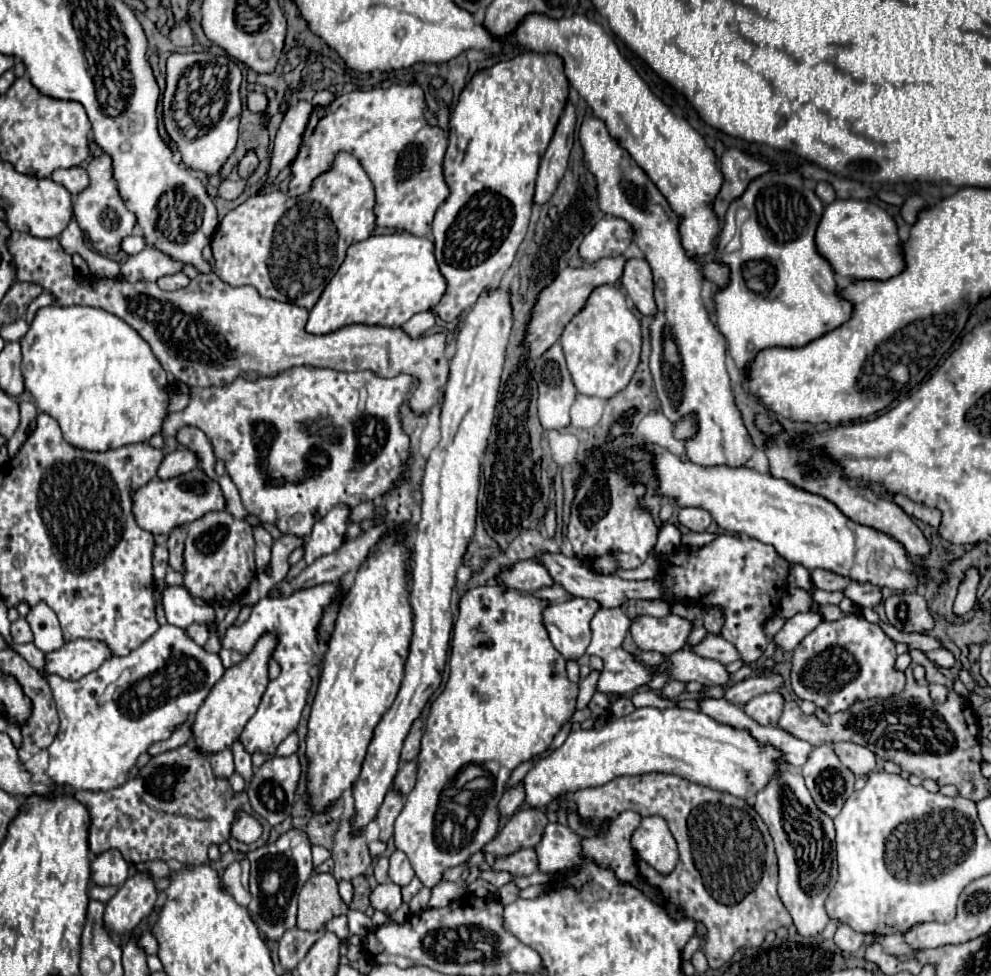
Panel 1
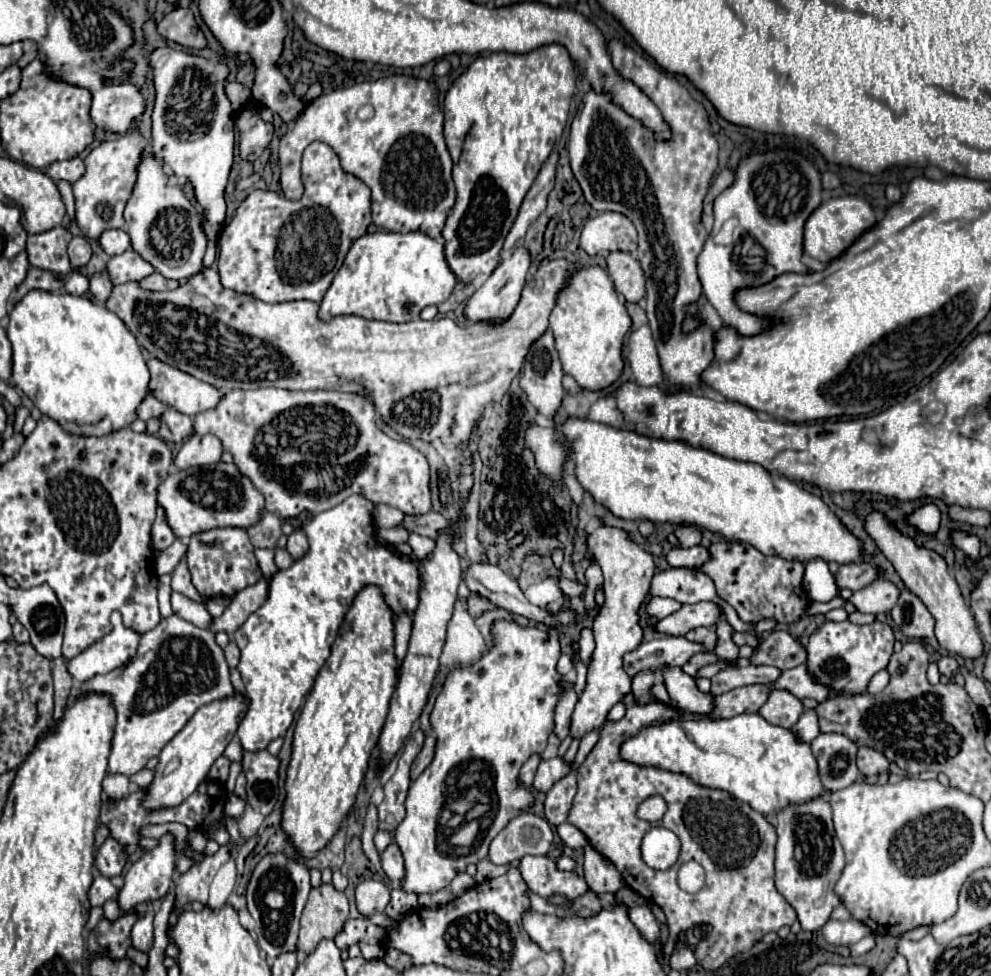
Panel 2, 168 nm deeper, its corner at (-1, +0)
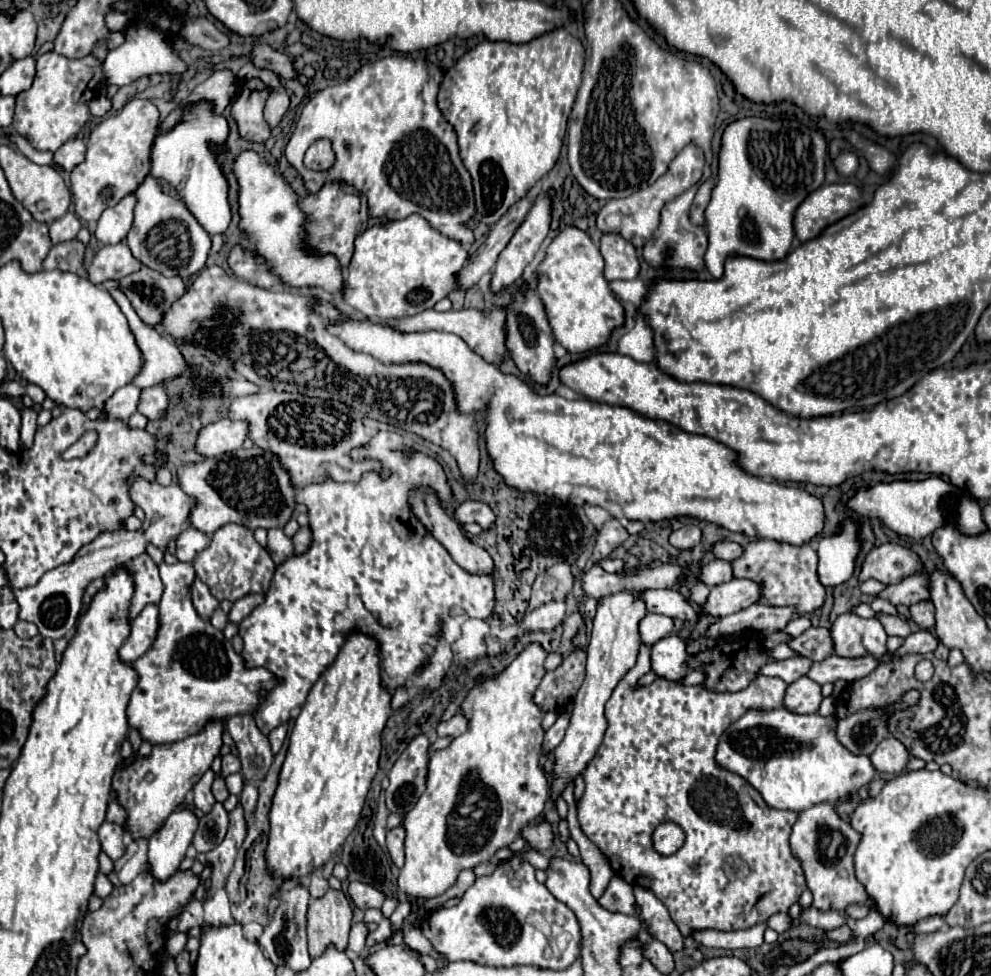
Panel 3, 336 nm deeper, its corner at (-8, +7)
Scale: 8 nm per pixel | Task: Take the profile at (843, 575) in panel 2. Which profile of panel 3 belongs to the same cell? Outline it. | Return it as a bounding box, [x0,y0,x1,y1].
[859,543,923,585]

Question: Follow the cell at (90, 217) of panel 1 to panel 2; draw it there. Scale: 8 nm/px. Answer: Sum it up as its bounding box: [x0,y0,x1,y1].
[72,130,146,244]

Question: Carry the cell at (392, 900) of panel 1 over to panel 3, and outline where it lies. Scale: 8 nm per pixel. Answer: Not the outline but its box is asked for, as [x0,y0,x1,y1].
[347,883,385,909]

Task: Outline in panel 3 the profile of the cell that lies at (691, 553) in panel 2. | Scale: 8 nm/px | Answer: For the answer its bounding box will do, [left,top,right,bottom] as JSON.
[713,541,743,561]

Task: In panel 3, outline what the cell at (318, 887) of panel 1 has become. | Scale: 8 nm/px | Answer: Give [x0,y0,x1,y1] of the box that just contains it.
[307,889,351,959]

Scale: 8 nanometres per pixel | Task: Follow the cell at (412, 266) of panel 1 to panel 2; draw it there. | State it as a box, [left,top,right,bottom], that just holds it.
[320,232,456,322]

